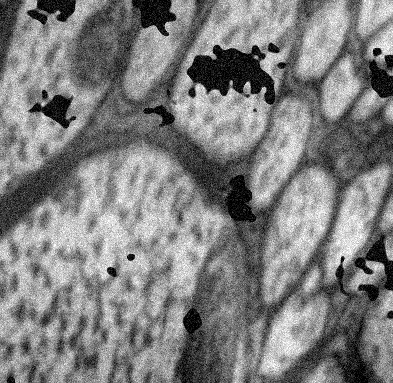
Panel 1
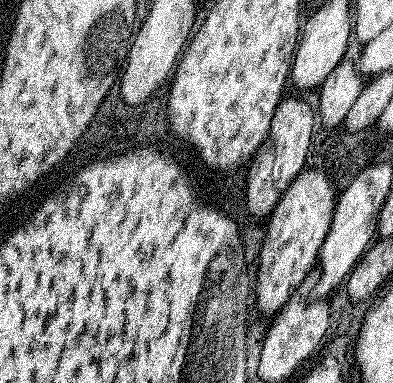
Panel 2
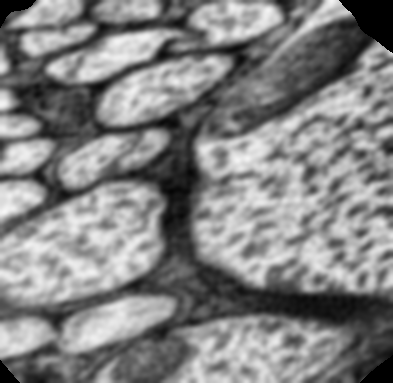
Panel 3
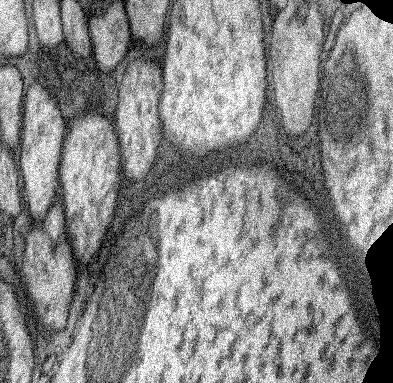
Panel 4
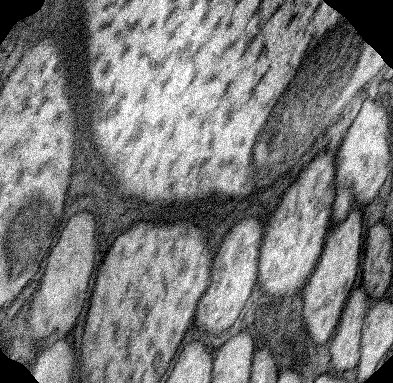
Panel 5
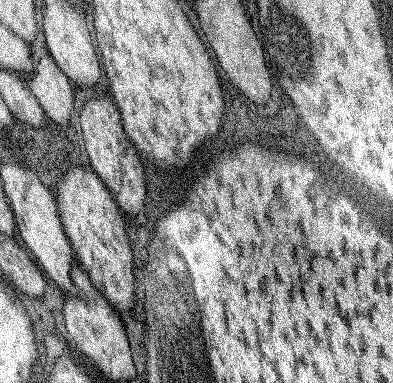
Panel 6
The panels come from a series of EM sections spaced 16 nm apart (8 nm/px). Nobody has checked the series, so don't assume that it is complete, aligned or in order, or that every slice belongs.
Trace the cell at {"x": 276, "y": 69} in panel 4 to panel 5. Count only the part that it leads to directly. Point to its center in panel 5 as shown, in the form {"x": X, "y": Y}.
{"x": 59, "y": 297}

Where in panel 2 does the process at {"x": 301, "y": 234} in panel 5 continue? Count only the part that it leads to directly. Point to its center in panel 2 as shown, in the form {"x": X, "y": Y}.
{"x": 295, "y": 231}

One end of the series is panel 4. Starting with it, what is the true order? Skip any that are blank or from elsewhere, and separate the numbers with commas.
4, 1, 5, 6, 3, 2

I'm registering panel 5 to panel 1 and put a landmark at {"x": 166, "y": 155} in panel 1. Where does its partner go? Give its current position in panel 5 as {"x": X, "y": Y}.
{"x": 150, "y": 198}

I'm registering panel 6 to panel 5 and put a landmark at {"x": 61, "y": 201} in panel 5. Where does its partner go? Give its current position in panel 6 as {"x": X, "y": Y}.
{"x": 289, "y": 92}

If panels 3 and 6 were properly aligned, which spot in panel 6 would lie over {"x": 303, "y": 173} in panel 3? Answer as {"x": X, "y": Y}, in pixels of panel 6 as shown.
{"x": 258, "y": 282}

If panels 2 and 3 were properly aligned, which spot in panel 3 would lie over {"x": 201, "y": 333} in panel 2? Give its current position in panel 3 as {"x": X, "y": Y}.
{"x": 294, "y": 90}

